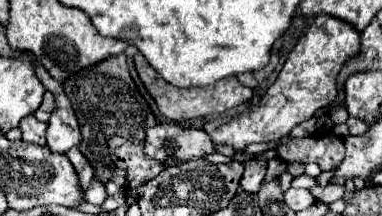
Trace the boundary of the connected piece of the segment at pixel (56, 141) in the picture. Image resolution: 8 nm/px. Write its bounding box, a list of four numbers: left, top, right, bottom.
[37,63,81,153]

